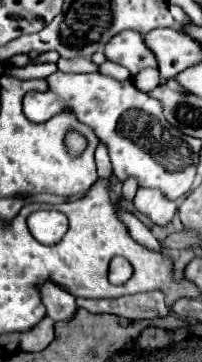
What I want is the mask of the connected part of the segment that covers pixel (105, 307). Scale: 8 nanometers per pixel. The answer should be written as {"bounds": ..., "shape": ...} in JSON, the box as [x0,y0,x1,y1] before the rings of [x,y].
{"bounds":[77,290,167,320],"shape":[[[161,290],[141,292],[141,294],[133,294],[133,296],[121,296],[121,298],[113,298],[113,300],[77,298],[77,306],[85,308],[93,314],[115,314],[115,316],[121,316],[127,320],[167,316],[165,294]]]}

